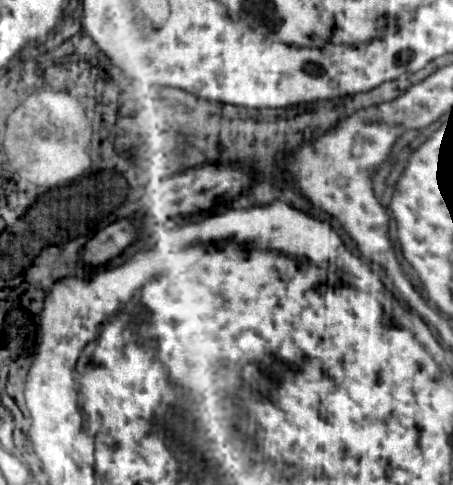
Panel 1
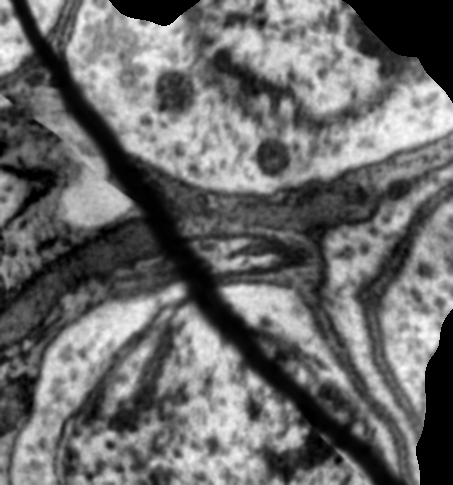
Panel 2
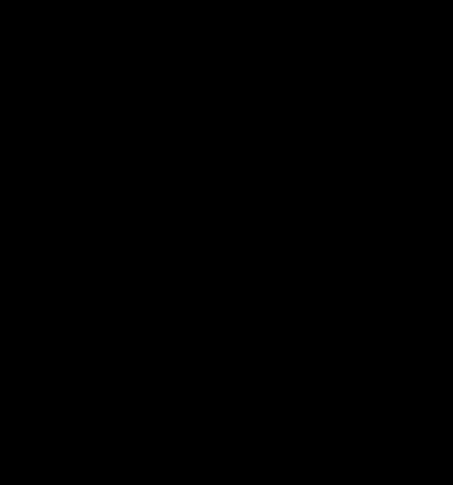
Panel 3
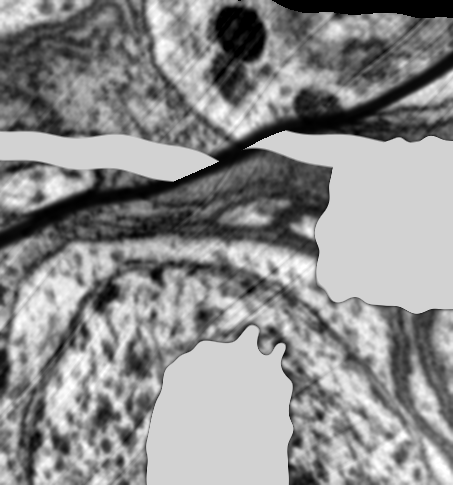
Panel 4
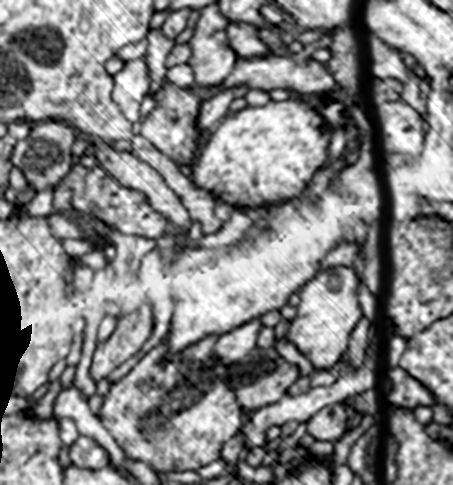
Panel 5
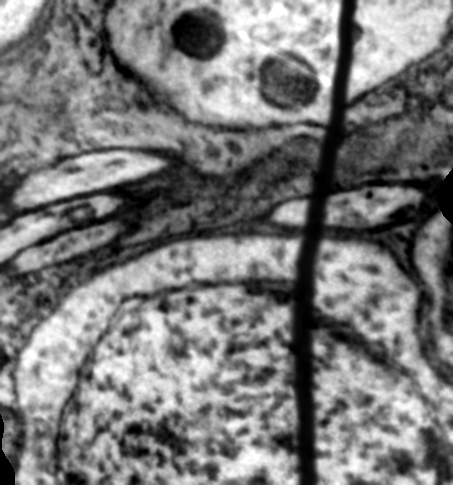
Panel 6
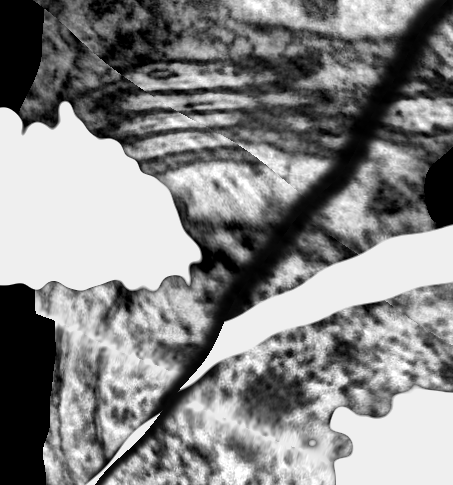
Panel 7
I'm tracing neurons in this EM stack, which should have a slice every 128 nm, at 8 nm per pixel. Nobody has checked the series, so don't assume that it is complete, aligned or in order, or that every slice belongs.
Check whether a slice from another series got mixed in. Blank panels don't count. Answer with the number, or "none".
5

